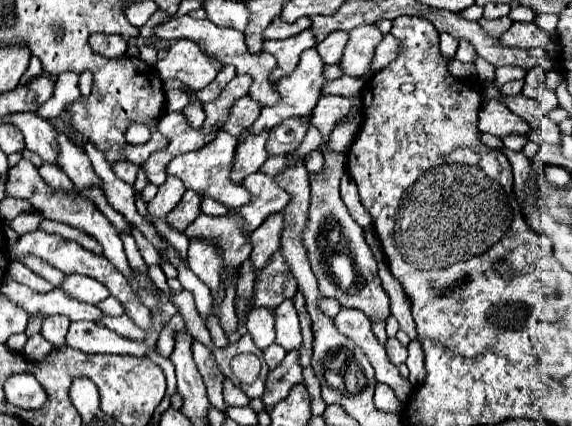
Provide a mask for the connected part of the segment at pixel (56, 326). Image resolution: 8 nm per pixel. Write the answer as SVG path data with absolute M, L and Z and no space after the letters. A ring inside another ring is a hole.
M48 315L42 323L42 337L52 343L52 347L60 349L66 345L66 331L68 331L70 319L64 315Z

